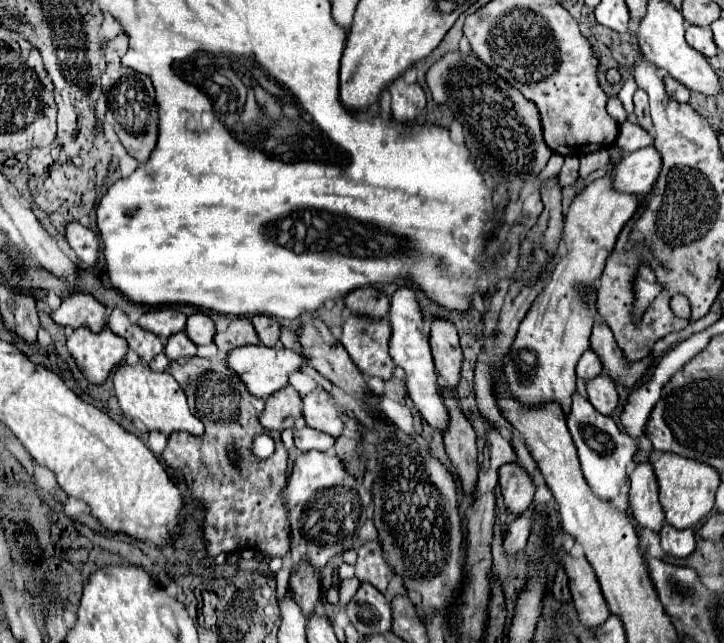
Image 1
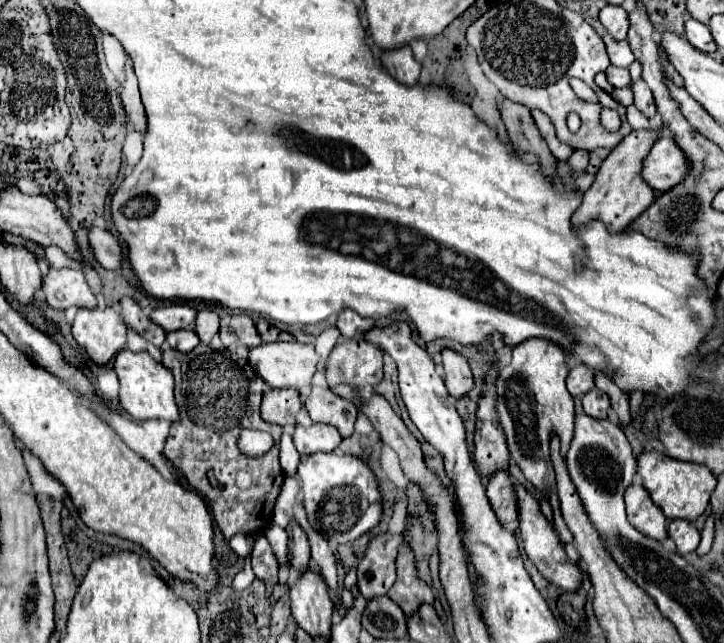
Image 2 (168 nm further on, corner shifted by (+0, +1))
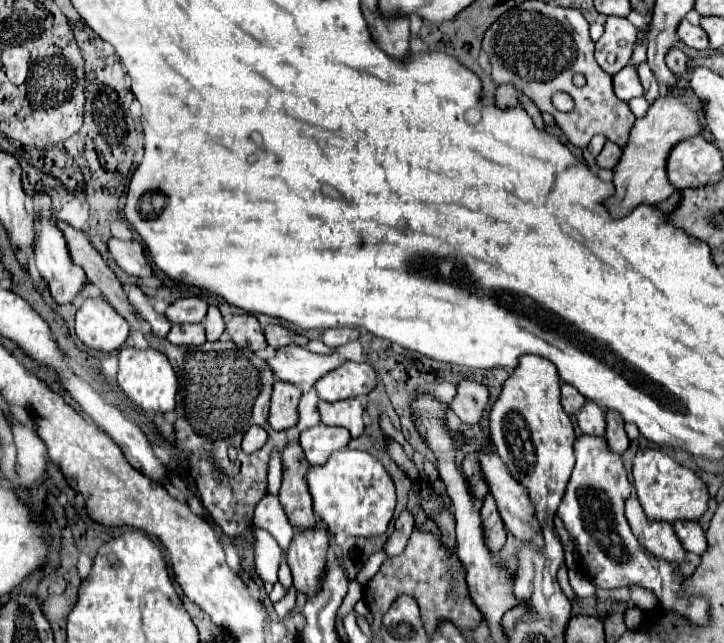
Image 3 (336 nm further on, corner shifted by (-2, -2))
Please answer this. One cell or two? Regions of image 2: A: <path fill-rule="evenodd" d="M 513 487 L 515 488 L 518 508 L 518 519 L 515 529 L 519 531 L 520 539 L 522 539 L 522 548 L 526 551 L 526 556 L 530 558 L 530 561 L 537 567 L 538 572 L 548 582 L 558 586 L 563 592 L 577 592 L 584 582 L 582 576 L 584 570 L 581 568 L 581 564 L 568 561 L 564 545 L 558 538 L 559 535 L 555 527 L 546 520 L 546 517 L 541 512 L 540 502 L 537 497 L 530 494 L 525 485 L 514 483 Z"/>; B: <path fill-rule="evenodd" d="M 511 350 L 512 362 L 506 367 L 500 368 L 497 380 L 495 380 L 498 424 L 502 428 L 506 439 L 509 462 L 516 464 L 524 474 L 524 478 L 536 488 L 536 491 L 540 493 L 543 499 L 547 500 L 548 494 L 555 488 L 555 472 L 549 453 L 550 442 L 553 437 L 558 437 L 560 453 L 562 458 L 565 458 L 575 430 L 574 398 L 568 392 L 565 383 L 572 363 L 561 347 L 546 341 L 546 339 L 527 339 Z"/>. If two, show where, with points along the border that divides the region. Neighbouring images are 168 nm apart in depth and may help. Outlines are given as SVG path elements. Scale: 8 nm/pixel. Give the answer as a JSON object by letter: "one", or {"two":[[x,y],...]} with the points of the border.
{"A":"one","B":"one"}

